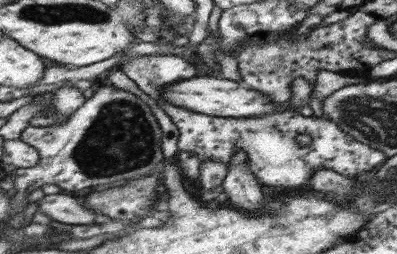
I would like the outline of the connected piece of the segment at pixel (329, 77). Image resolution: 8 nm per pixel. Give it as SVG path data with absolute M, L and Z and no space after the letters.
M327 69L319 71L309 100L309 107L312 110L311 115L317 118L323 115L322 102L325 97L329 97L345 86L364 83L366 83L366 79L362 77L338 74L334 71L327 71Z

